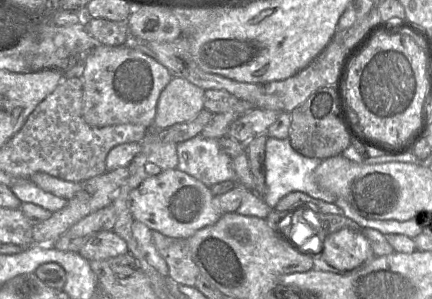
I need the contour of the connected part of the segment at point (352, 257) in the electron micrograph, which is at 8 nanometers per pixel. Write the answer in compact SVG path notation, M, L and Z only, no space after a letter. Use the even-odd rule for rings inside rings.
M349 228L326 234L322 240L321 255L332 267L341 272L349 272L373 255L368 239L362 234Z

